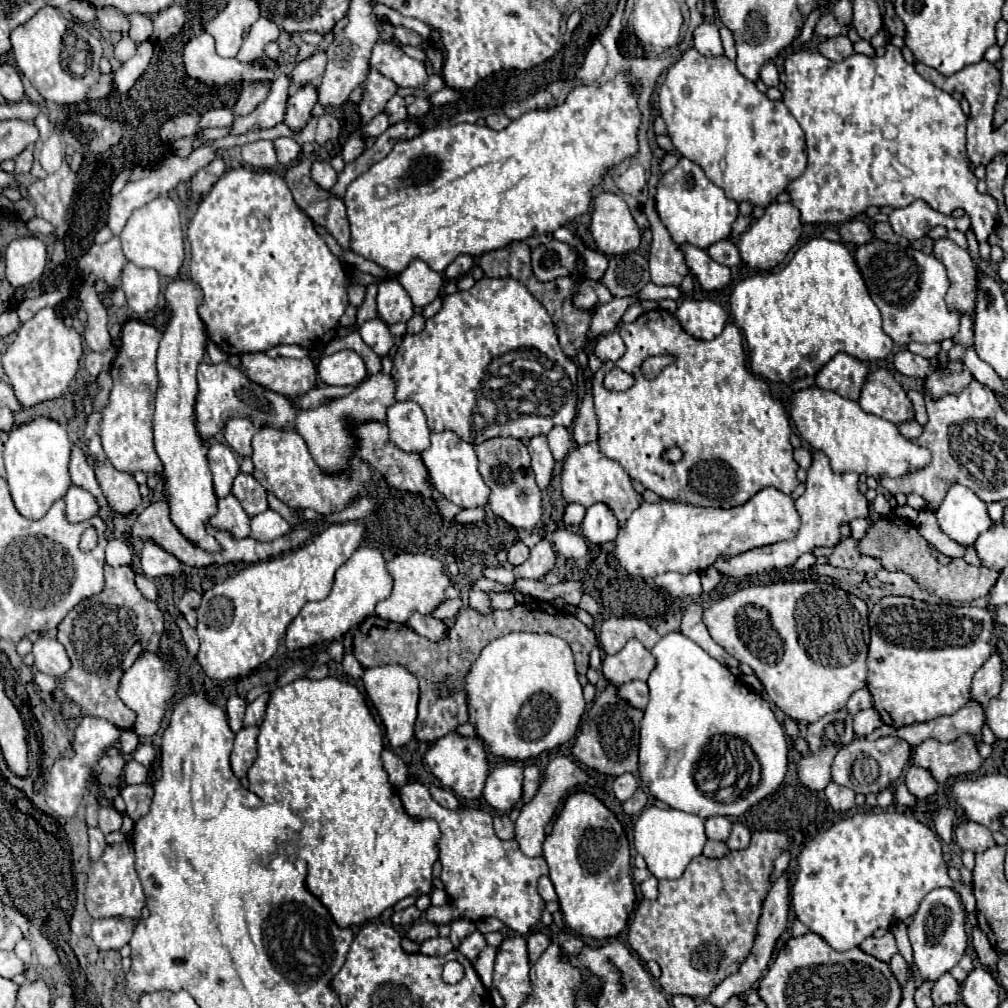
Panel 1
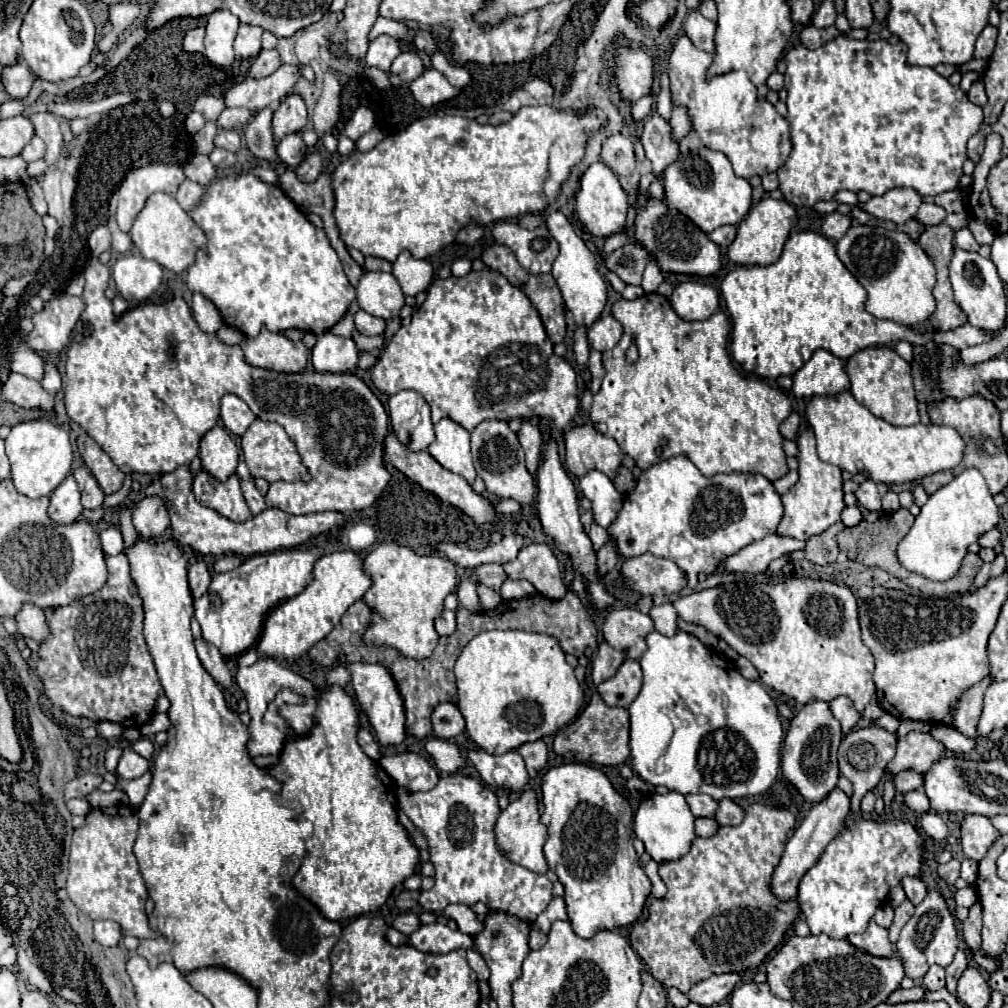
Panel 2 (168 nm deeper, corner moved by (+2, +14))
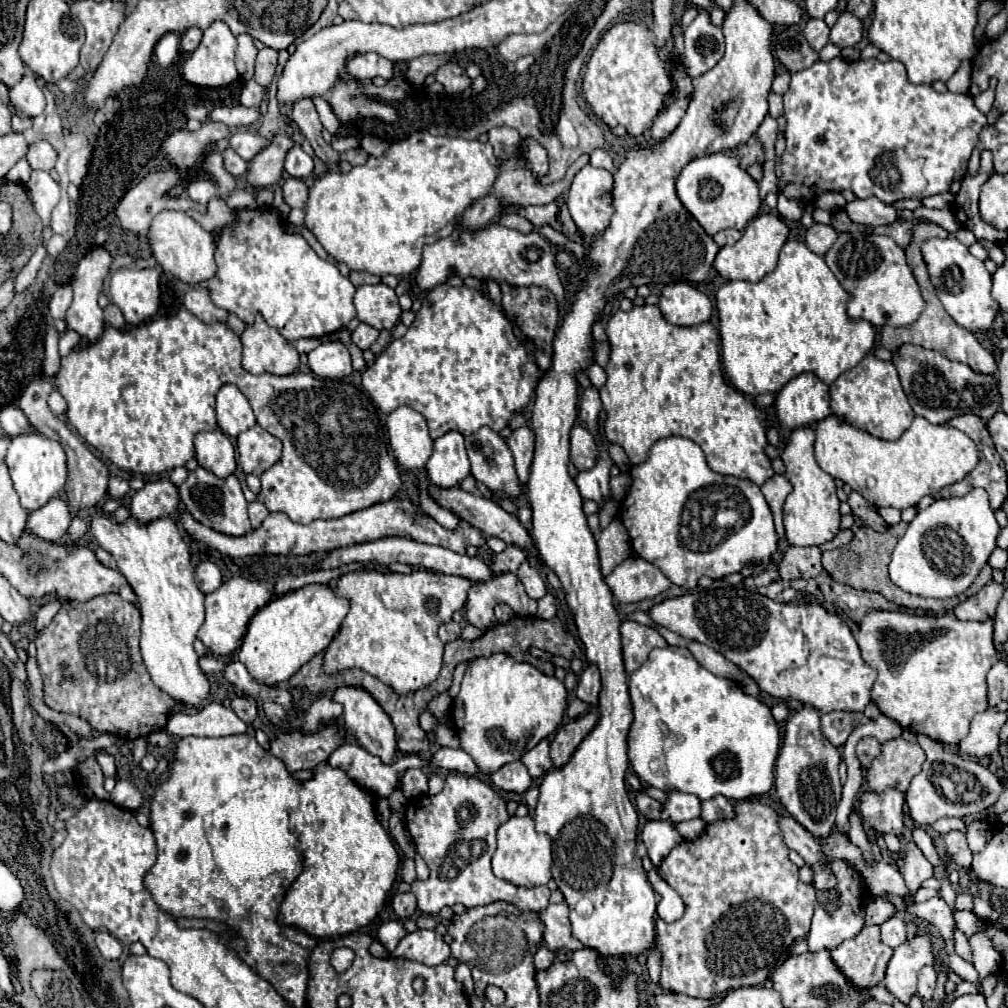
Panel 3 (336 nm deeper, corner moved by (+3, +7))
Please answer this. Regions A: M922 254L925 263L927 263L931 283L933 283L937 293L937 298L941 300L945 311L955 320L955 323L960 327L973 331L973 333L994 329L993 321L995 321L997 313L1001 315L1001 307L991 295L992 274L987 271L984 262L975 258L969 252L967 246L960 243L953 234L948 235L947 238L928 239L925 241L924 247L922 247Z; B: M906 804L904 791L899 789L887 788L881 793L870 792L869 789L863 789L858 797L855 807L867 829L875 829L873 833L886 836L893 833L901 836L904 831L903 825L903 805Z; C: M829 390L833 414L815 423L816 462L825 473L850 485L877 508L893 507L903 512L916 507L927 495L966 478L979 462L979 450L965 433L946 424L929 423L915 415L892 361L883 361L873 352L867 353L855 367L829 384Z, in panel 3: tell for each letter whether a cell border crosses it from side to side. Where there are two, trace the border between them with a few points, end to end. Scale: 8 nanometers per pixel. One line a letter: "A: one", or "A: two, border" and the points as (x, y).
A: one
B: one
C: two, border (833, 414), (858, 428), (867, 430), (878, 438), (887, 440), (898, 438), (916, 416)

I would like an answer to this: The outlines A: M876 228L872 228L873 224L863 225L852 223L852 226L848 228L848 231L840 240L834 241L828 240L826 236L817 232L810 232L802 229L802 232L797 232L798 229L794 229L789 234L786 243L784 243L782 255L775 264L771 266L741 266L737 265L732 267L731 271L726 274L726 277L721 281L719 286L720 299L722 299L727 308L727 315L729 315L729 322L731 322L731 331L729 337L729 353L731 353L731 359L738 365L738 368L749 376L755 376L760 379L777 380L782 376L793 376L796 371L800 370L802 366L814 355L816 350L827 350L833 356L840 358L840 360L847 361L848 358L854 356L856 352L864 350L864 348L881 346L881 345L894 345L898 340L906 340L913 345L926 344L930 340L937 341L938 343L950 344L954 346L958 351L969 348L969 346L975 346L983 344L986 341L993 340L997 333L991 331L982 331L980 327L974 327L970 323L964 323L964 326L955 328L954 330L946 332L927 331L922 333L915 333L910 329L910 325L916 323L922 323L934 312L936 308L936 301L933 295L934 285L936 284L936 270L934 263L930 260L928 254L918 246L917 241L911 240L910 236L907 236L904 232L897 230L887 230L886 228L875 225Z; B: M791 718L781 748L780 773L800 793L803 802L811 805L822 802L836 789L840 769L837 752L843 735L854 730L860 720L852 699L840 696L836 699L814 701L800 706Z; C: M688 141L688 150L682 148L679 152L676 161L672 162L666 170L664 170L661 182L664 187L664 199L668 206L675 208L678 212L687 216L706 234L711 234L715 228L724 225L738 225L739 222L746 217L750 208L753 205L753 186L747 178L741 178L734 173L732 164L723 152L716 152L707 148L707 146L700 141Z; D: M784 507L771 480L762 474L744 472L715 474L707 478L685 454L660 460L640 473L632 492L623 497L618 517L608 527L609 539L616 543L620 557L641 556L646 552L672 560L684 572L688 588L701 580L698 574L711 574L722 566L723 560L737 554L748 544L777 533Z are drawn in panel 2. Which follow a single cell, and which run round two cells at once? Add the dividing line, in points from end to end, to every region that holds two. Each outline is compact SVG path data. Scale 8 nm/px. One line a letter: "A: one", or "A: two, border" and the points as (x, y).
A: two, border (835, 243), (837, 257), (866, 292), (864, 307), (879, 318), (890, 319), (909, 327)
B: two, border (829, 700), (829, 709), (839, 724), (842, 735)
C: one
D: one

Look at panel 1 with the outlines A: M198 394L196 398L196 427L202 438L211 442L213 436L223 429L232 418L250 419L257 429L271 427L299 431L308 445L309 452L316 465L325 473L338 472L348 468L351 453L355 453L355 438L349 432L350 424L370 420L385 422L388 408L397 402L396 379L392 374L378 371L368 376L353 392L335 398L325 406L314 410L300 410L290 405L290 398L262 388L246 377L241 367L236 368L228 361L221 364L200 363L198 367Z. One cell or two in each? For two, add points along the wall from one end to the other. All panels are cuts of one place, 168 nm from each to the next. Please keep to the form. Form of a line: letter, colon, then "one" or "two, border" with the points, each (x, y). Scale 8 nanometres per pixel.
A: one

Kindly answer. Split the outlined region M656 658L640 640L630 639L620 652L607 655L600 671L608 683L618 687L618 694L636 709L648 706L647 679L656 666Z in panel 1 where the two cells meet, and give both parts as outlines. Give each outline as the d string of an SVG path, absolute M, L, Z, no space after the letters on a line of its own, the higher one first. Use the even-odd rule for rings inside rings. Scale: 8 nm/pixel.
M630 639L620 652L605 657L600 672L608 683L620 687L634 680L647 681L656 663L651 650L640 640Z
M634 680L618 687L618 694L636 709L644 710L648 706L649 689L647 681Z

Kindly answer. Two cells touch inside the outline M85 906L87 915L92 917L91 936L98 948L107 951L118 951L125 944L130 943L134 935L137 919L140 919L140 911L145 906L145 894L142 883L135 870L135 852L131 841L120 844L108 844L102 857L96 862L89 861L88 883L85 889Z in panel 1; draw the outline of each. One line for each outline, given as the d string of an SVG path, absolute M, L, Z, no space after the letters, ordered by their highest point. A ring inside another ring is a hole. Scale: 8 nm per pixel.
M130 840L106 845L104 854L98 861L89 861L85 906L87 915L92 919L104 917L140 919L140 911L145 906L145 894L135 870L135 852Z
M128 917L93 919L91 924L92 941L102 950L118 951L125 944L130 943L136 923L136 920Z

